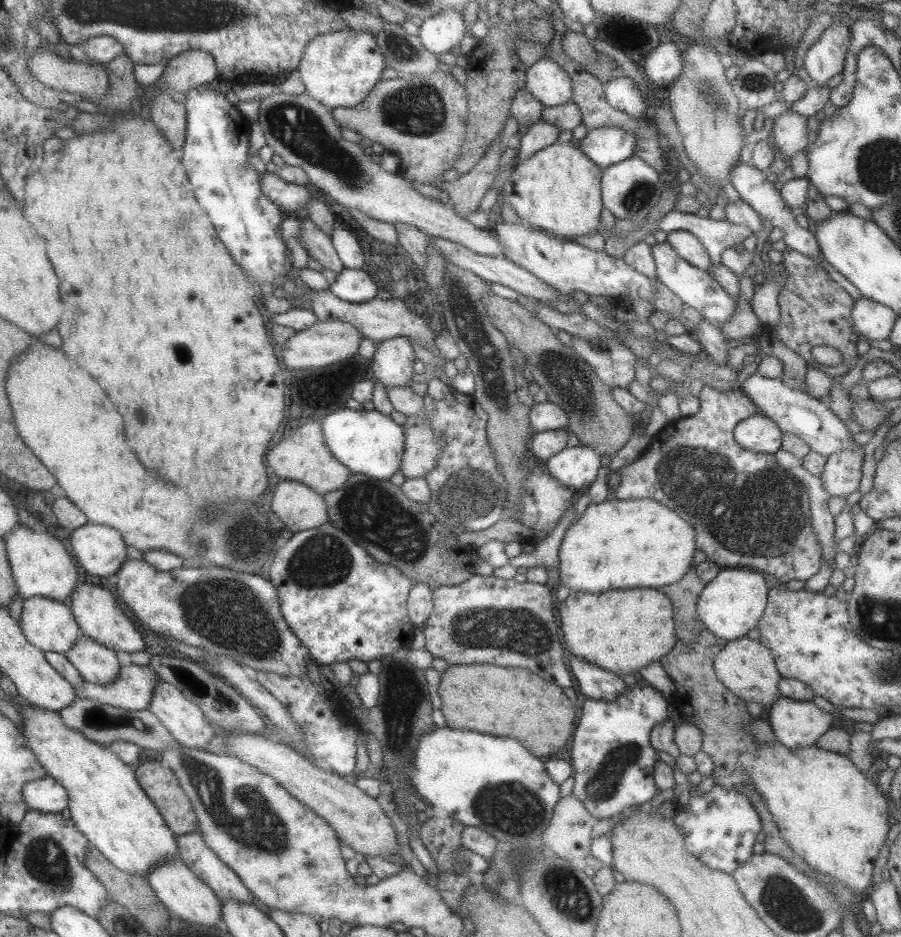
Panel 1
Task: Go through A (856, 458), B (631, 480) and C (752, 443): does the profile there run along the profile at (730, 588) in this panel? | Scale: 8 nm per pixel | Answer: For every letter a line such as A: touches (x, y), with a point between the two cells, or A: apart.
A: apart
B: touches (742, 567)
C: apart

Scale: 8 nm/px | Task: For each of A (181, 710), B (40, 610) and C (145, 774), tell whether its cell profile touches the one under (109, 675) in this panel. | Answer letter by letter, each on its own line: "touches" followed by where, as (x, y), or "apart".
A: apart
B: touches (72, 645)
C: apart

